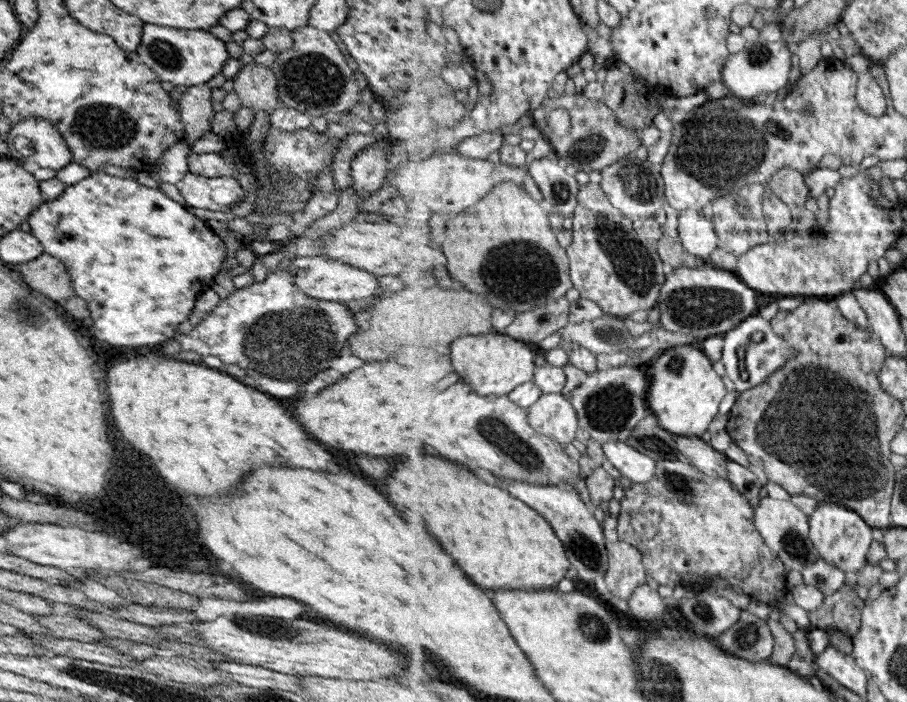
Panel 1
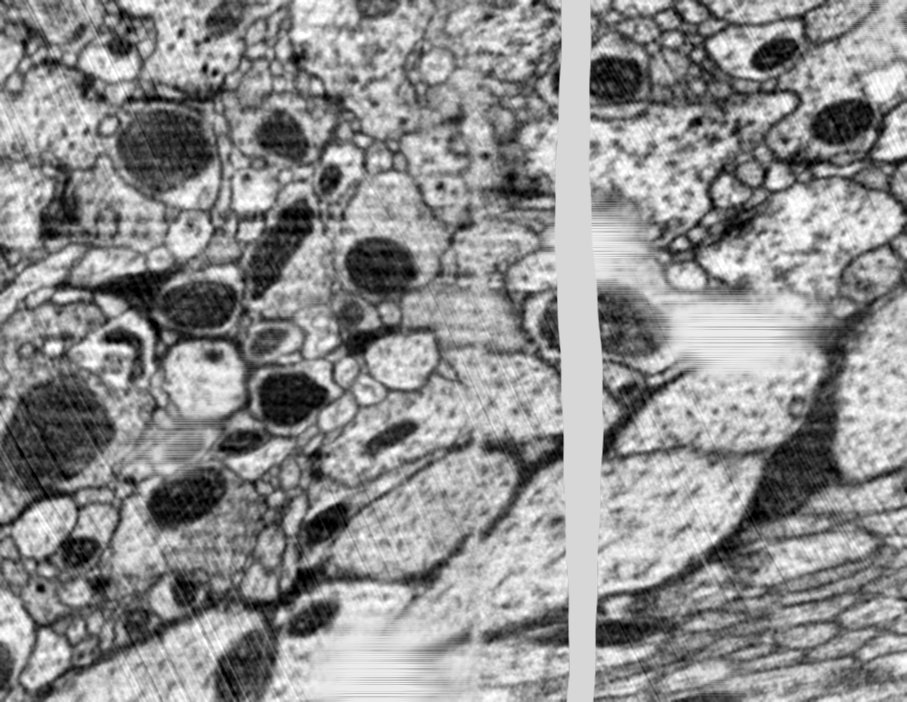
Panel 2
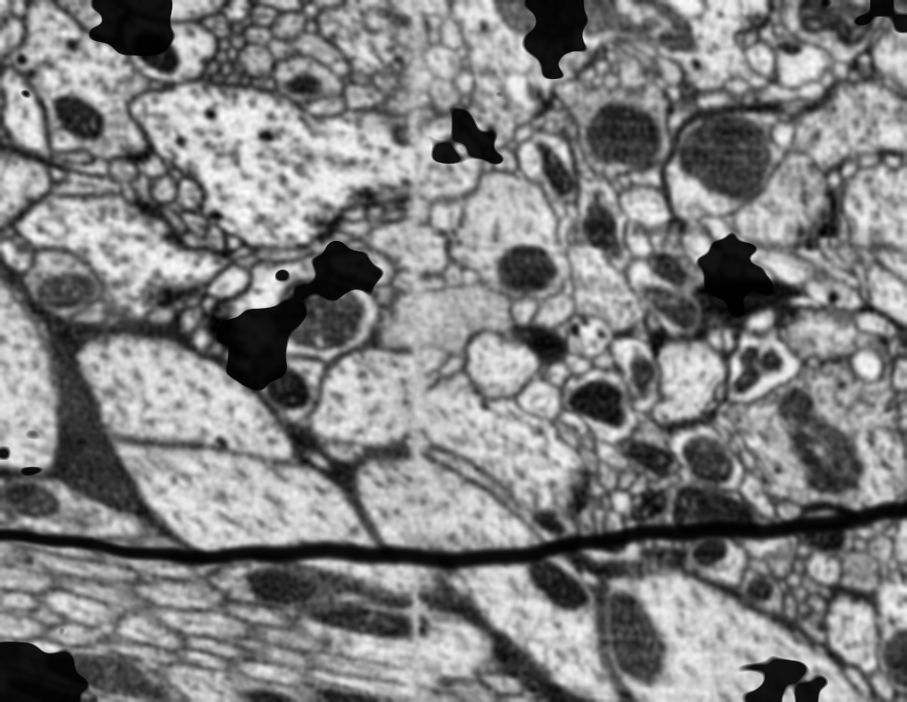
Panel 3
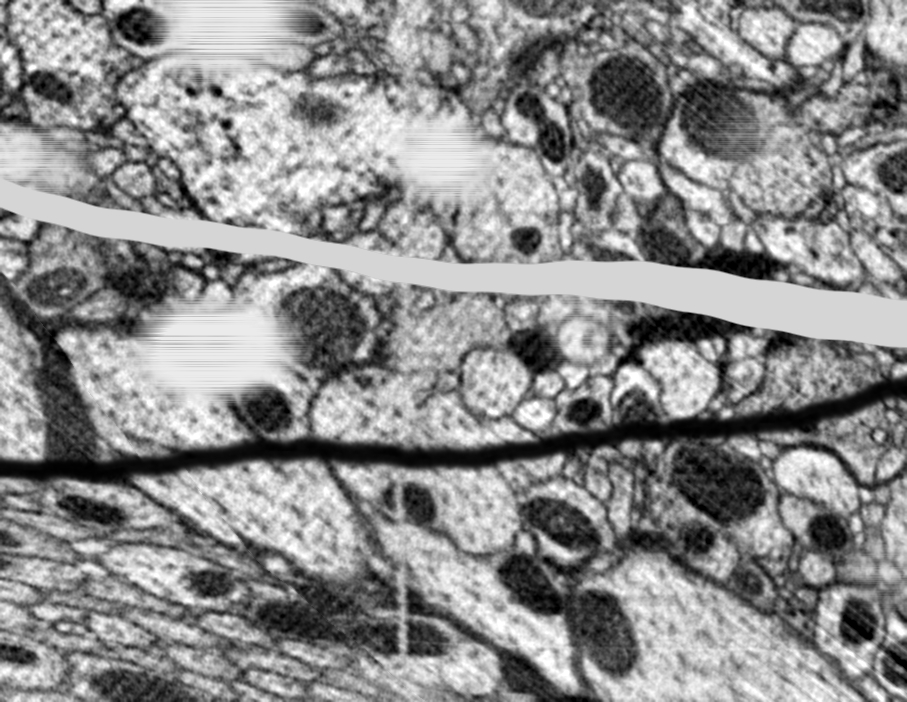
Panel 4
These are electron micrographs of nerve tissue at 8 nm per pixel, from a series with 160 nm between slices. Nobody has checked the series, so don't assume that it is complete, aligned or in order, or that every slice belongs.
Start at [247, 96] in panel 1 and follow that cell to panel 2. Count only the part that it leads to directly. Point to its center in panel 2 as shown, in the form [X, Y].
[669, 65]

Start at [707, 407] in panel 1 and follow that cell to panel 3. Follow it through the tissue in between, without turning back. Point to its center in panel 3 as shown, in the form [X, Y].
[690, 369]

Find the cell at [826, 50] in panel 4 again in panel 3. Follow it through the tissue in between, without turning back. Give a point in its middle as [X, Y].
[796, 62]

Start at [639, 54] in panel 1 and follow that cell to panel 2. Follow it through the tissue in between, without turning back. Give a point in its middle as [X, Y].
[348, 27]

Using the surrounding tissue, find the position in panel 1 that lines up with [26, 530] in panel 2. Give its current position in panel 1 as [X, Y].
[858, 530]

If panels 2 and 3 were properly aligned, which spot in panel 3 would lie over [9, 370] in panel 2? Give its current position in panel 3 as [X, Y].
[866, 384]

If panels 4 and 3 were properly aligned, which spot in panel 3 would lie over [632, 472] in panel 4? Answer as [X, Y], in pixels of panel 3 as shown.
[649, 511]

